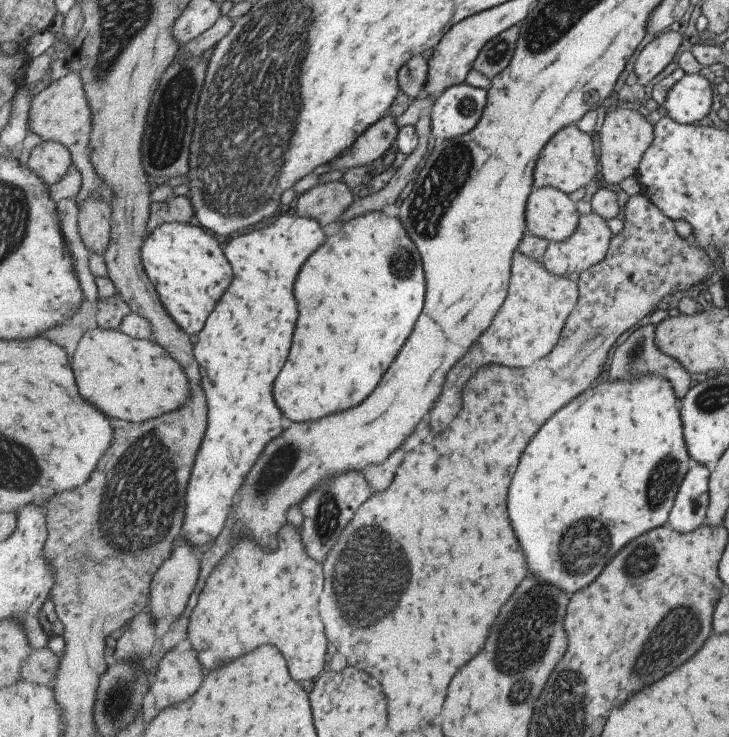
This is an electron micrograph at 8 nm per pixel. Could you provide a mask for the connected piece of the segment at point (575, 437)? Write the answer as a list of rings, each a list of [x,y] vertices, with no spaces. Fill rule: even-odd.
[[[651,374],[651,376],[643,376],[643,378],[635,378],[635,380],[613,380],[611,384],[603,382],[572,400],[565,408],[557,412],[531,440],[531,448],[527,448],[527,452],[523,454],[519,472],[515,474],[515,480],[511,484],[511,504],[509,504],[511,524],[515,524],[515,532],[519,532],[519,542],[523,544],[523,552],[527,552],[527,562],[531,564],[529,574],[547,584],[555,584],[555,588],[563,588],[563,592],[567,592],[567,594],[575,594],[575,592],[587,588],[591,582],[595,582],[599,578],[599,574],[605,570],[605,566],[631,540],[643,536],[645,532],[649,532],[653,528],[659,528],[669,523],[678,490],[687,476],[687,460],[689,460],[687,450],[681,400],[677,400],[673,386],[665,378]]]

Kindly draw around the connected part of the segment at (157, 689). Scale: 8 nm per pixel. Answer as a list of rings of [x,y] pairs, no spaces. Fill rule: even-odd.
[[[171,648],[156,667],[157,674],[150,691],[159,710],[189,700],[203,684],[203,668],[191,648],[184,651]]]

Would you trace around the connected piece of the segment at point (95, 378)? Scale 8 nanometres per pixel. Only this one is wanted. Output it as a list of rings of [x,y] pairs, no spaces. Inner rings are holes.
[[[98,326],[88,330],[81,338],[73,364],[83,396],[109,416],[121,420],[145,422],[179,410],[193,396],[189,376],[166,348],[153,339],[136,339],[121,329]]]

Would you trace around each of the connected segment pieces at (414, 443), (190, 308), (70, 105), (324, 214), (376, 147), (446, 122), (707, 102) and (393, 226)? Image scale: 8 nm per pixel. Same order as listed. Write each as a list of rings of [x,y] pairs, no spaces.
[[[427,422],[419,424],[419,430],[421,430],[421,432],[417,432],[415,436],[411,436],[411,440],[407,440],[407,444],[403,444],[403,448],[401,448],[399,452],[395,452],[395,456],[391,456],[391,460],[387,460],[385,464],[379,464],[379,466],[373,466],[373,468],[365,470],[367,480],[371,480],[371,488],[375,488],[377,492],[381,492],[381,490],[387,490],[387,488],[391,486],[391,482],[393,482],[399,466],[403,464],[403,460],[407,458],[407,454],[413,452],[413,450],[419,446],[421,434],[423,434],[423,430],[427,430],[427,428],[429,428]]]
[[[173,222],[158,226],[144,240],[142,261],[167,312],[191,336],[205,328],[209,314],[233,282],[233,270],[221,240],[202,225]]]
[[[69,72],[66,76],[54,80],[45,87],[31,103],[28,114],[28,127],[33,134],[37,134],[43,141],[61,142],[69,148],[75,168],[83,176],[83,186],[79,196],[73,200],[78,210],[81,204],[91,196],[91,193],[100,189],[102,183],[97,170],[93,166],[91,158],[91,132],[94,127],[94,109],[91,108],[90,99],[87,96],[83,77],[76,72]]]
[[[342,180],[316,184],[298,196],[296,214],[315,218],[324,227],[337,222],[354,201],[353,190]]]
[[[387,113],[378,123],[359,136],[349,151],[343,152],[329,166],[332,170],[340,171],[343,168],[349,170],[374,164],[395,144],[399,130],[395,116]]]
[[[466,83],[449,87],[433,102],[430,114],[433,136],[442,142],[471,132],[477,126],[477,122],[481,120],[485,106],[487,106],[487,90],[481,90],[481,88],[475,88]]]
[[[685,75],[669,92],[665,104],[671,118],[681,124],[701,122],[711,108],[711,90],[703,76]]]
[[[371,211],[359,217],[355,217],[346,223],[342,223],[340,229],[327,238],[327,244],[323,243],[315,251],[315,256],[311,256],[311,260],[307,260],[307,268],[303,268],[303,272],[299,274],[299,284],[295,288],[299,306],[301,306],[301,318],[295,330],[295,344],[291,348],[291,360],[287,360],[287,368],[283,368],[283,376],[279,376],[279,384],[275,384],[275,400],[279,400],[279,408],[283,408],[283,412],[287,412],[287,418],[293,422],[313,422],[319,420],[323,416],[329,416],[333,412],[341,412],[341,410],[349,410],[357,404],[361,404],[379,384],[379,380],[383,378],[383,374],[389,370],[389,366],[393,364],[393,360],[399,356],[403,344],[407,342],[407,338],[413,332],[413,326],[419,318],[419,314],[423,312],[425,306],[425,294],[427,294],[427,284],[425,284],[425,276],[423,276],[423,262],[419,256],[419,250],[415,246],[415,242],[409,238],[409,234],[403,228],[403,220],[400,216],[386,216],[380,211]]]

